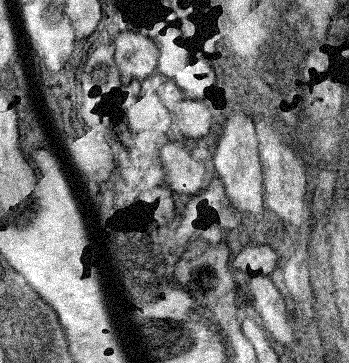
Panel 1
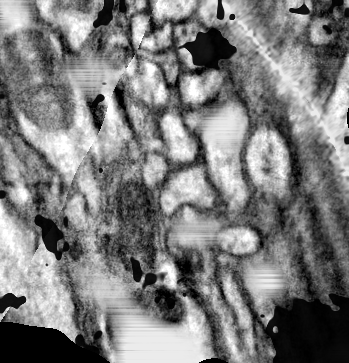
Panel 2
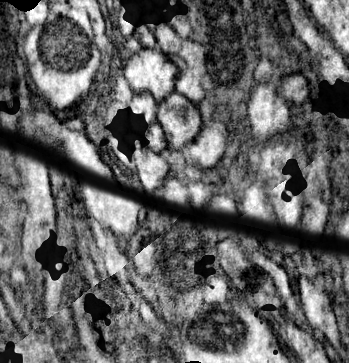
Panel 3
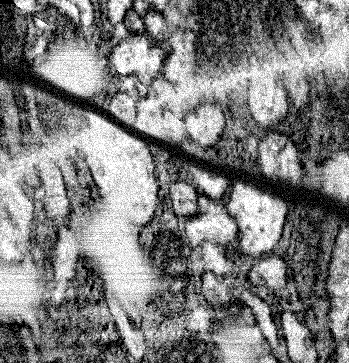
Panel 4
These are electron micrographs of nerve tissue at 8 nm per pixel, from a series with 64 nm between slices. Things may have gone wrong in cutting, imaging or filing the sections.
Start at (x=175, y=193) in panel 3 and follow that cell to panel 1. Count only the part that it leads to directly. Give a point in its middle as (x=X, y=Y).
(x=185, y=175)

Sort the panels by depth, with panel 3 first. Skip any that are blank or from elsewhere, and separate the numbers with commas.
3, 4, 2, 1

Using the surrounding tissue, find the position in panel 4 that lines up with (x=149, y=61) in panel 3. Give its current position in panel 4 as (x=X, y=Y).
(x=138, y=47)

